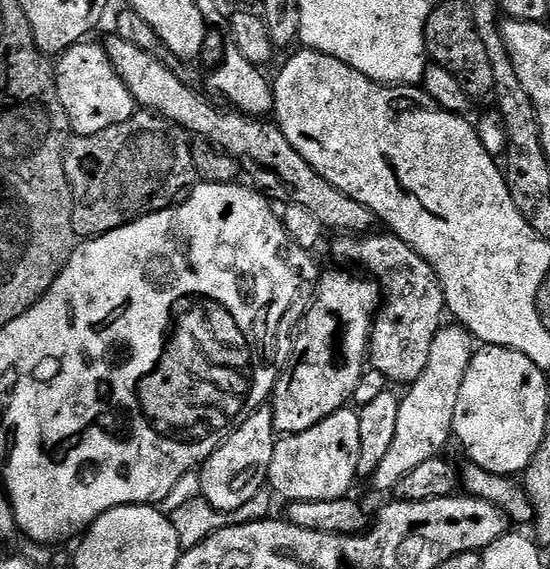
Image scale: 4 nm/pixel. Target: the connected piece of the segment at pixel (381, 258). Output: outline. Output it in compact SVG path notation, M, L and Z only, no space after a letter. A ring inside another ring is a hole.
M391 231L376 232L337 236L337 241L332 245L332 253L340 260L337 262L361 265L356 267L378 282L382 304L372 323L368 361L371 368L382 371L390 383L396 384L397 381L401 387L407 387L418 379L418 375L422 375L422 371L426 371L426 363L430 359L430 343L434 343L434 335L442 328L440 316L446 313L444 292L430 263L422 259L418 251L414 251Z

